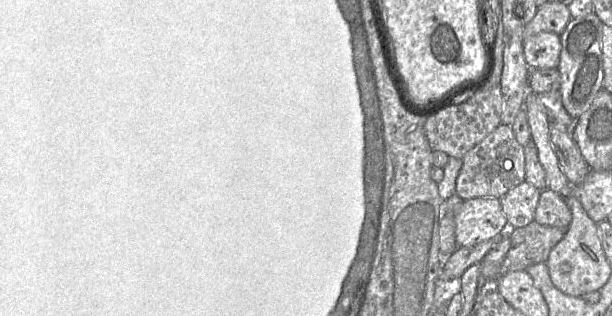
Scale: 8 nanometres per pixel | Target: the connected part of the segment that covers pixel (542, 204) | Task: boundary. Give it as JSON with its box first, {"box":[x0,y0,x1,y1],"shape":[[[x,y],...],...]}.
{"box":[534,189,572,231],"shape":[[[548,189],[541,191],[534,217],[540,225],[558,227],[564,231],[572,221],[572,213],[565,199]]]}

